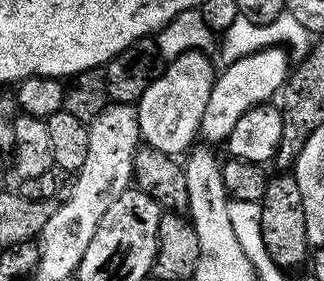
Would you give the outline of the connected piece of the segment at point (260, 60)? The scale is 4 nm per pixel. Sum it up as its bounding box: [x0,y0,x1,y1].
[199,46,289,144]

